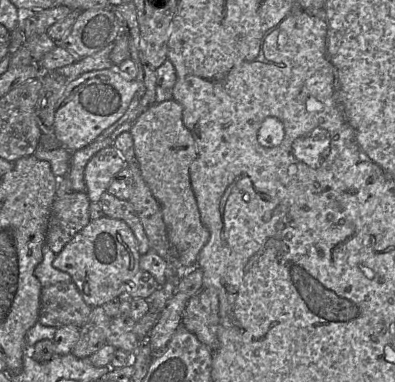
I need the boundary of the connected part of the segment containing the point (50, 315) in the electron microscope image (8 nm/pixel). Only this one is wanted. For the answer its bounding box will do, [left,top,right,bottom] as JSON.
[39,282,91,328]

